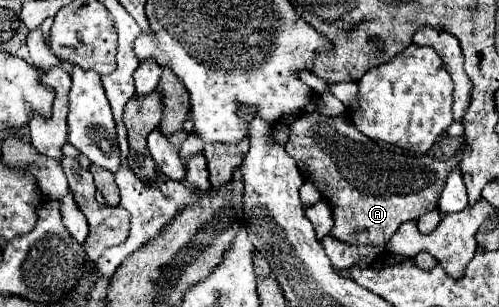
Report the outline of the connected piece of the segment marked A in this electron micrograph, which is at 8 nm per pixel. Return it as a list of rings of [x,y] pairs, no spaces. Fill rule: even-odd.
[[[307,113],[307,115],[299,115],[291,123],[285,151],[295,159],[305,181],[311,181],[315,187],[319,187],[321,197],[329,203],[333,221],[335,221],[331,235],[335,239],[341,239],[343,243],[355,243],[355,245],[385,247],[401,223],[417,221],[421,215],[431,211],[437,211],[439,215],[443,215],[439,211],[439,197],[451,171],[461,165],[461,151],[465,151],[465,143],[451,159],[447,159],[445,163],[439,163],[439,159],[435,161],[429,155],[399,155],[379,147],[379,143],[361,135],[361,131],[353,127],[347,115],[325,117],[325,115]]]

